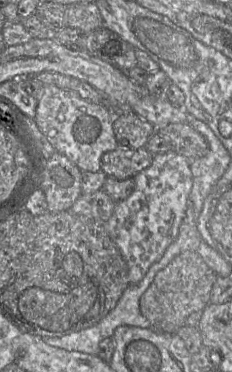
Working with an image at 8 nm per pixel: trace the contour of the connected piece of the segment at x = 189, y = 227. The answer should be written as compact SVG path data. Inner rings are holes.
M188 198L185 218L179 228L178 242L167 248L163 257L158 261L158 270L164 269L173 258L184 251L196 251L202 242L202 237L197 229L196 218L193 213L192 202Z

